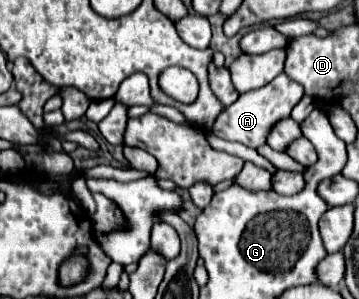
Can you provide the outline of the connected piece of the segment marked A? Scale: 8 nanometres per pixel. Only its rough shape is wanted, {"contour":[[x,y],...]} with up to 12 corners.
{"contour":[[280,74],[242,94],[212,126],[218,138],[258,148],[290,116],[302,86]]}

